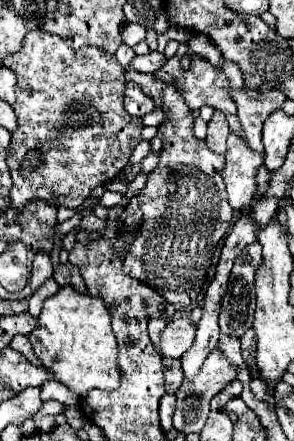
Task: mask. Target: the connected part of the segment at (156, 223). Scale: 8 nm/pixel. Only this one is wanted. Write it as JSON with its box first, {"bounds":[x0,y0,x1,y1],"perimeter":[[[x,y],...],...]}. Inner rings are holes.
{"bounds":[122,82,234,310],"perimeter":[[[168,82],[162,90],[162,108],[170,118],[160,126],[162,152],[156,168],[148,174],[146,186],[138,194],[144,222],[130,244],[122,272],[162,294],[176,310],[198,304],[212,254],[230,230],[234,212],[226,198],[222,170],[226,158],[208,150],[204,140],[192,136],[192,112],[176,84]]]}

